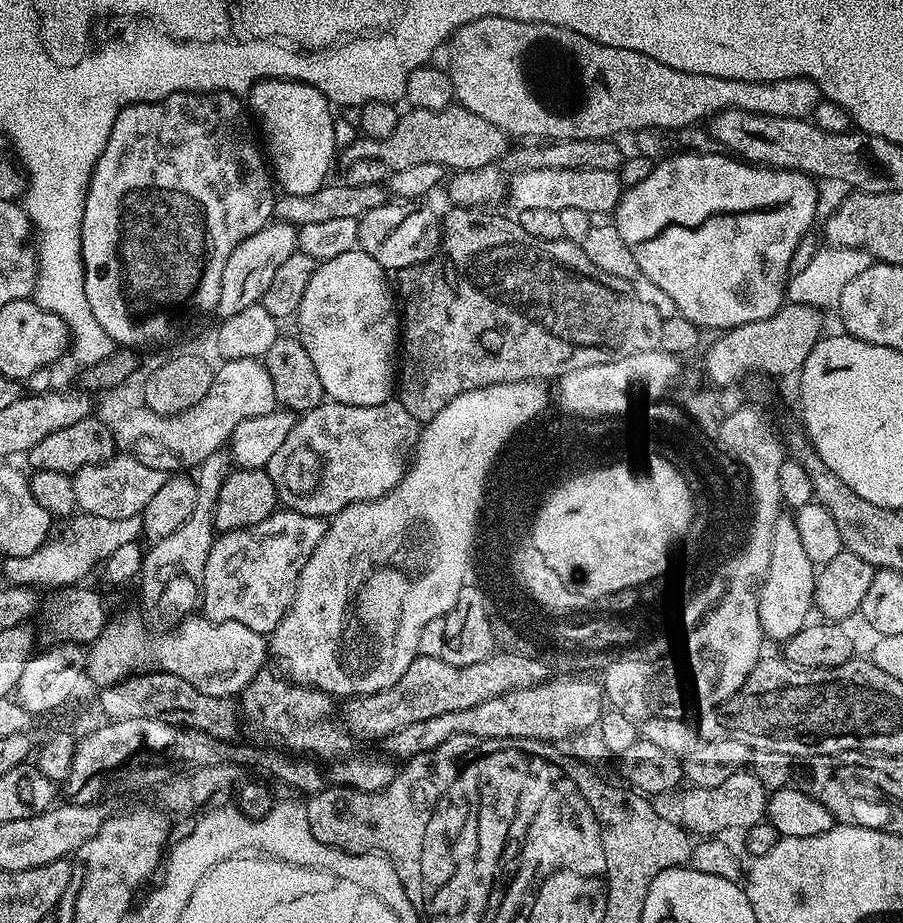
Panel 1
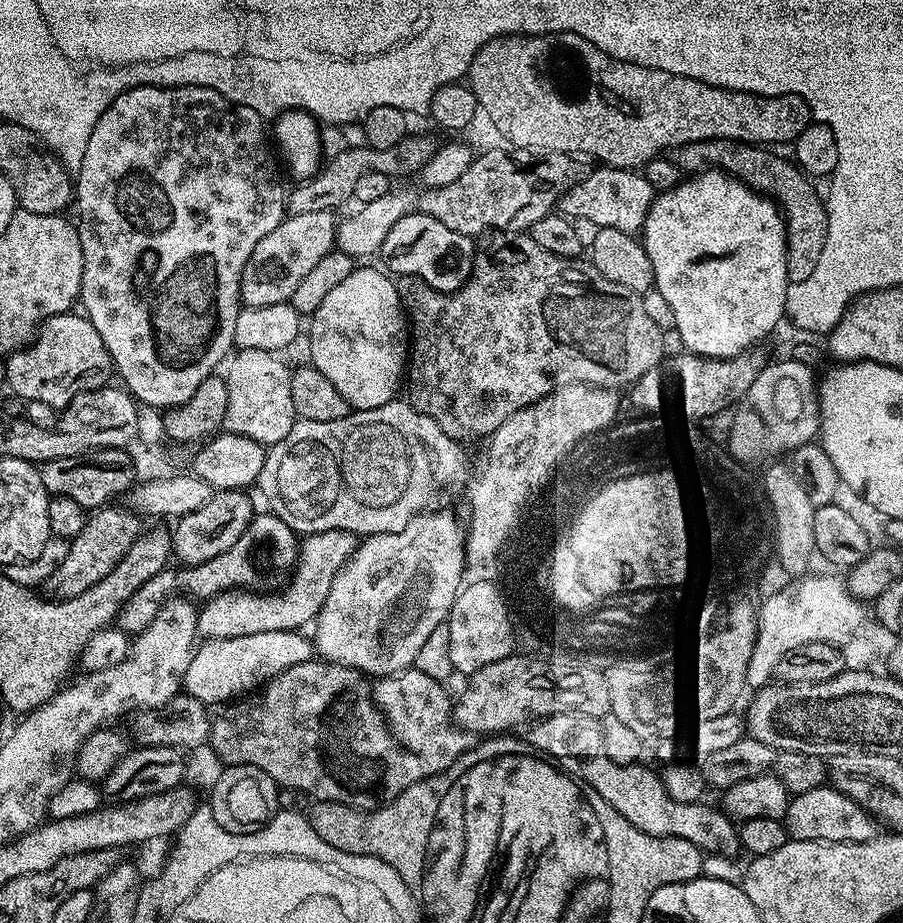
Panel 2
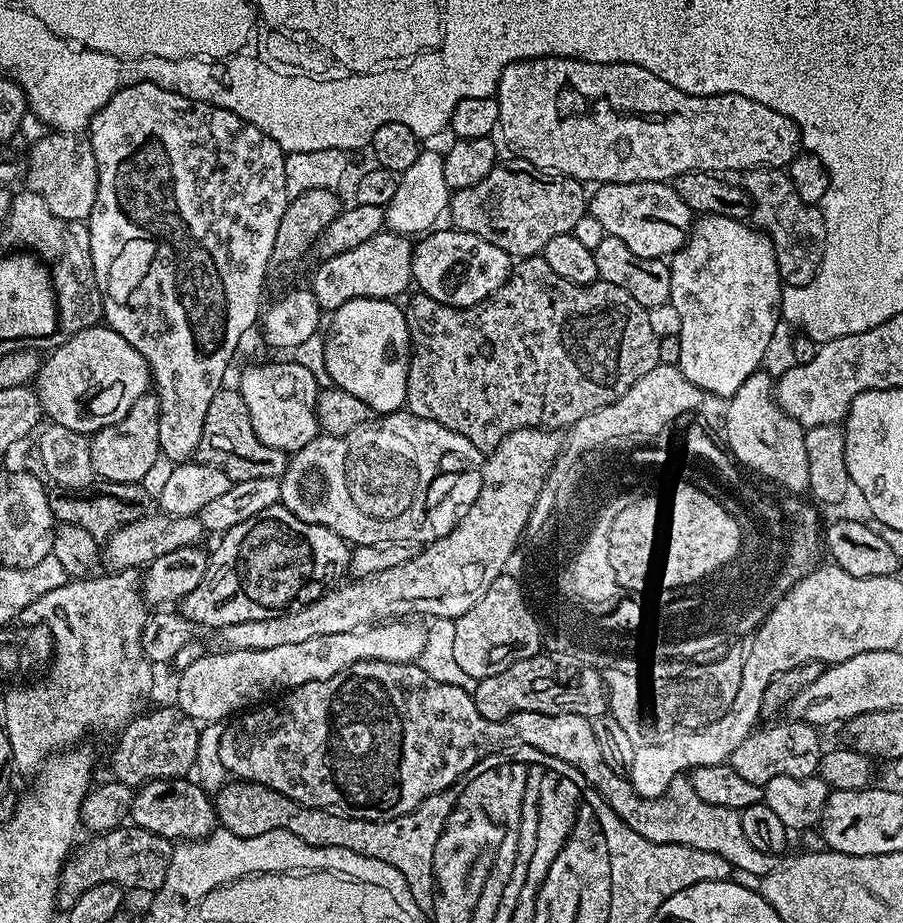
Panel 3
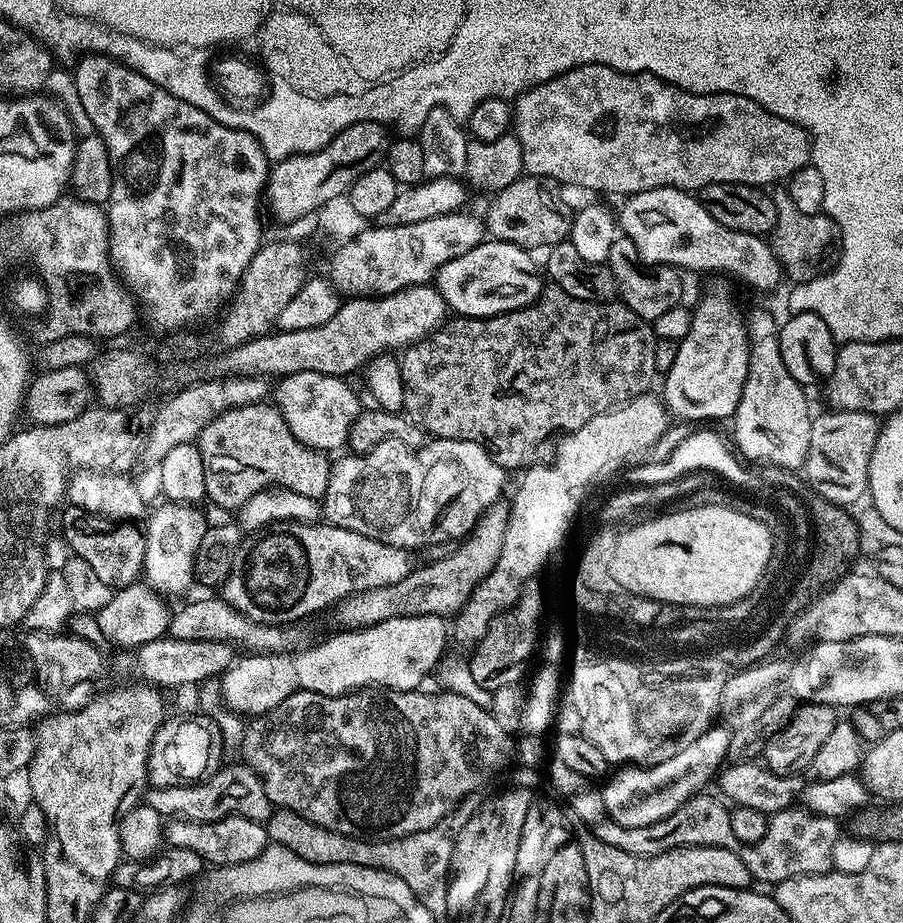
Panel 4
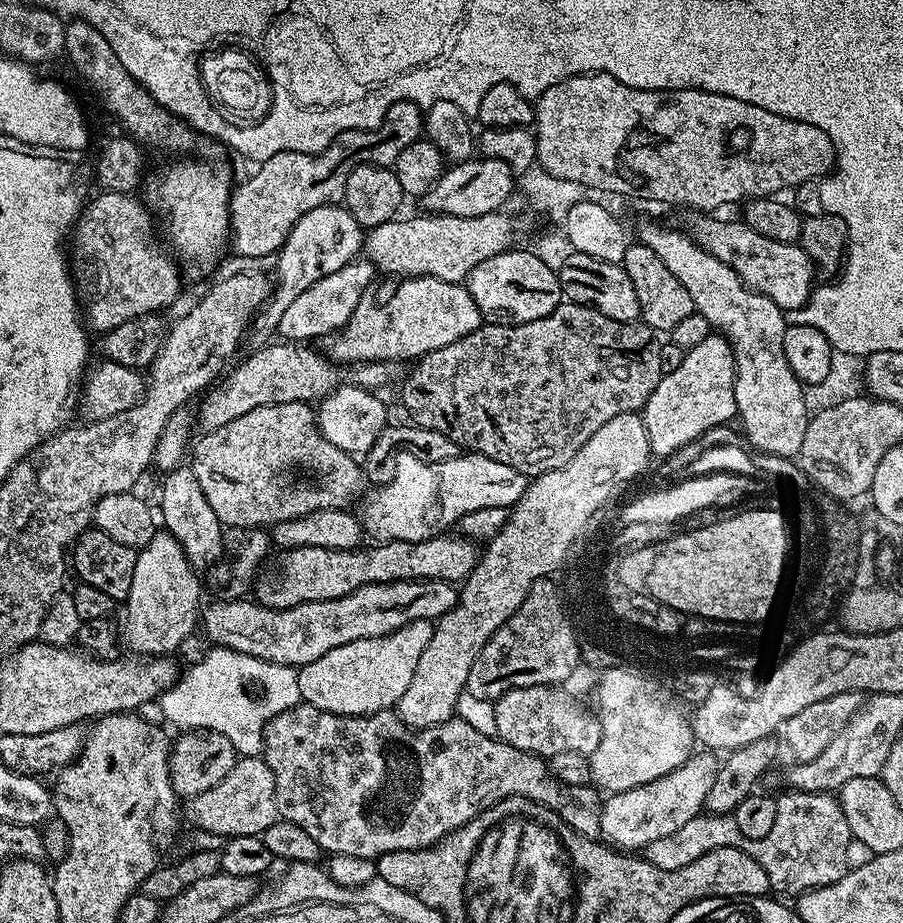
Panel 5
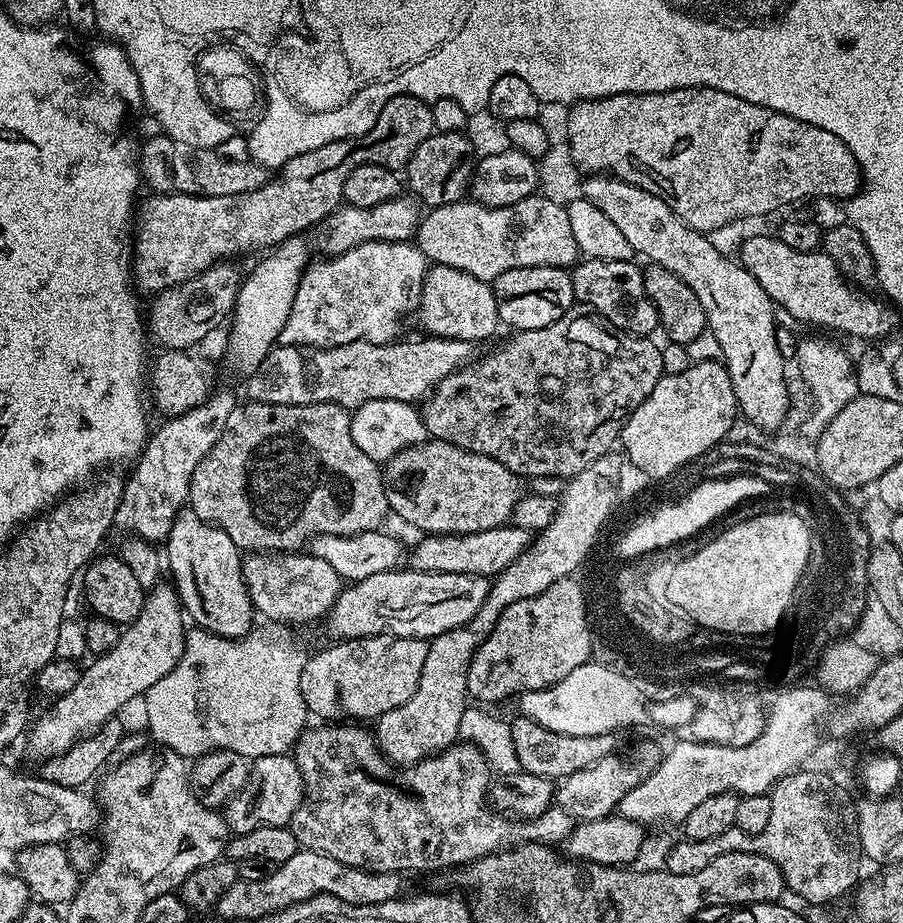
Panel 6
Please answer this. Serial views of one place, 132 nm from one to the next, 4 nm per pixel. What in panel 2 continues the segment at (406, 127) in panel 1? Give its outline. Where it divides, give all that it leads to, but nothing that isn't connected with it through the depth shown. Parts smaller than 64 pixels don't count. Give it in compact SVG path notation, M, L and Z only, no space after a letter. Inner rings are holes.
M409 134L404 140L390 150L374 150L370 147L345 147L332 161L325 163L316 175L310 179L297 183L296 189L289 191L286 196L286 208L291 215L306 214L314 210L336 210L339 204L349 203L354 194L354 185L358 178L367 172L386 174L389 178L408 176L411 172L419 173L426 161L431 160L434 144L424 136Z

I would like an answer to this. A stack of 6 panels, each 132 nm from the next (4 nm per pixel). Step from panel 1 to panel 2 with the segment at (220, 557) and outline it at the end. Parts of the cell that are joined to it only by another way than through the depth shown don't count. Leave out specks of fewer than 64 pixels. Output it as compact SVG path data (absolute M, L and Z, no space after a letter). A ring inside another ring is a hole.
M326 530L307 533L299 541L296 566L287 584L278 592L262 593L247 590L219 592L211 600L203 601L194 625L195 631L205 641L242 638L250 634L267 632L295 632L303 624L311 625L326 600L338 570L351 558L358 537L354 532Z

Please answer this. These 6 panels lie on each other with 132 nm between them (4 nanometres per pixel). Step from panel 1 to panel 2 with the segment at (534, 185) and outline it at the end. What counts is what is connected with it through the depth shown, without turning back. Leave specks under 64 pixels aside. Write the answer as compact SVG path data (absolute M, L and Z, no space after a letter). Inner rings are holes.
M611 166L593 167L585 180L560 199L559 211L569 218L590 218L600 228L639 233L652 211L654 189L639 171Z

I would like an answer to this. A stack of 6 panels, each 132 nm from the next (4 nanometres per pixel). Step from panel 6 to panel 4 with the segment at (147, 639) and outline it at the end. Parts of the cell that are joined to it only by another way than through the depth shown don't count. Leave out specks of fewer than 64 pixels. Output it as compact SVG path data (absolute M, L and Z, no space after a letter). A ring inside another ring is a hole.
M164 502L161 508L154 507L147 517L146 558L144 559L143 579L162 594L184 592L194 584L196 551L210 527L207 520L192 502Z

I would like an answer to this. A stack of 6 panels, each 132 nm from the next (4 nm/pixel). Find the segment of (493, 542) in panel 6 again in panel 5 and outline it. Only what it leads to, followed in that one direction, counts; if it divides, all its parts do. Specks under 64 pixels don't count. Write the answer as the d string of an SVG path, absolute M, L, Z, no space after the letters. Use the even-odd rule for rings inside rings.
M441 534L431 540L406 542L405 540L385 540L377 543L377 548L363 552L363 547L355 548L323 548L322 546L302 546L301 548L285 548L279 554L280 568L261 571L254 581L254 599L267 608L293 608L315 600L333 600L342 598L354 590L367 584L389 584L392 580L447 580L463 582L476 568L478 548L472 540L463 535Z

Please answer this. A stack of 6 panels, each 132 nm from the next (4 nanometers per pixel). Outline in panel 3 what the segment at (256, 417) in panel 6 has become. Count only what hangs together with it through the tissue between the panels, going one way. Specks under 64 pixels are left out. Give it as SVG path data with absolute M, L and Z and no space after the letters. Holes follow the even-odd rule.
M225 386L218 394L214 394L210 408L206 410L198 456L203 463L211 464L213 468L221 468L242 480L249 480L255 476L279 478L287 470L290 459L285 449L266 446L258 438L258 434L254 434L246 402L240 397L239 391L231 386Z

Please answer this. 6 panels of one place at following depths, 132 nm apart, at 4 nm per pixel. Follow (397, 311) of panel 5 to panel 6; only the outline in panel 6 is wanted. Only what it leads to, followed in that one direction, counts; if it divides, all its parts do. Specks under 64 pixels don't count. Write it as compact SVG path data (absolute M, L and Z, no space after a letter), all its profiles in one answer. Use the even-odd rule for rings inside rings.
M432 264L418 289L420 324L429 337L443 340L488 340L501 327L498 302L493 285L462 270ZM420 295L420 296L419 296Z

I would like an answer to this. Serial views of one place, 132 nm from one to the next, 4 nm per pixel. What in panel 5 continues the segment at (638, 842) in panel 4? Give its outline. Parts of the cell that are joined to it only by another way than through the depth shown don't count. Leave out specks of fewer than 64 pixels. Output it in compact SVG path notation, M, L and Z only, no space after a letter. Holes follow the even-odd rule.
M784 790L784 793L776 796L776 805L778 814L774 817L774 830L770 830L766 838L742 838L738 822L734 822L731 814L701 814L691 818L686 826L674 834L658 838L658 842L650 842L642 849L643 859L658 866L658 870L682 870L682 866L698 862L698 858L710 850L743 850L750 854L750 858L754 858L754 862L758 862L758 866L762 866L762 870L766 870L769 889L773 893L781 892L776 893L781 897L789 898L830 886L847 874L846 850L853 837L843 806L833 793Z

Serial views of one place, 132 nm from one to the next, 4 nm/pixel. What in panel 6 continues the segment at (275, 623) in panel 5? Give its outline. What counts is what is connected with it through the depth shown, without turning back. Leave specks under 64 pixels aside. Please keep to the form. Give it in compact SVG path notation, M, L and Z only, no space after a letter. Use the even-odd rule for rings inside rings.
M393 570L382 574L370 574L370 578L362 578L349 583L341 591L340 597L328 611L326 625L333 632L337 641L361 640L367 636L410 636L413 640L431 641L438 634L446 634L450 630L469 624L482 610L482 602L490 587L489 577L474 574L442 574L441 572L414 572L411 570Z

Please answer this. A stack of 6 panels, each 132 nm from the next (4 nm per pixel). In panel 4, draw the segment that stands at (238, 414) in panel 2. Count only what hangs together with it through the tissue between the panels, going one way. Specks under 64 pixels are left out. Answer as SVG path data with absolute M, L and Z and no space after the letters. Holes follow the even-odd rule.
M299 372L279 377L274 384L274 406L282 414L286 426L306 446L315 448L317 452L332 454L335 448L344 448L348 443L350 426L354 418L362 411L362 403L356 397L354 389L348 385L347 379L318 374L317 372Z

